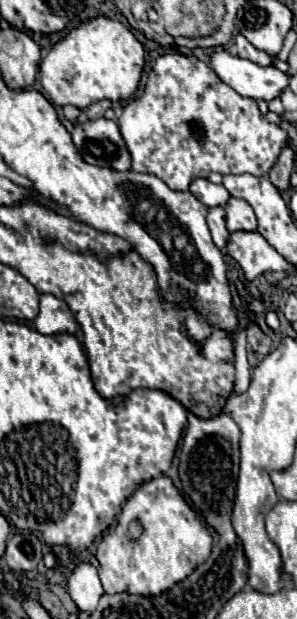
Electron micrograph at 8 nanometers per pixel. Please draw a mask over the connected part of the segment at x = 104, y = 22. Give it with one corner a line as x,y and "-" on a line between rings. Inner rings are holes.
96,16
74,26
58,40
46,58
40,62
38,78
50,100
58,106
76,106
84,110
98,100
128,102
140,84
144,68
144,48
134,34
108,16

